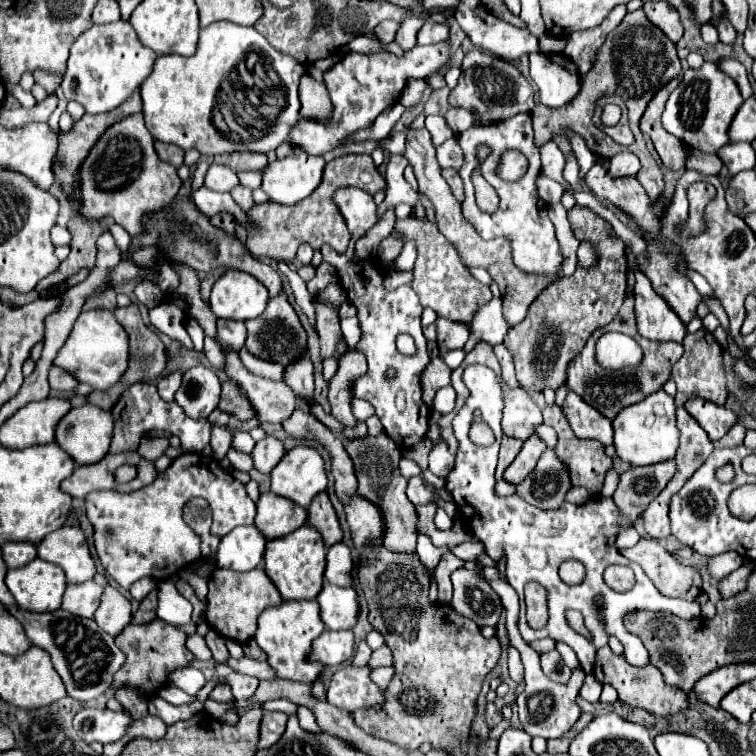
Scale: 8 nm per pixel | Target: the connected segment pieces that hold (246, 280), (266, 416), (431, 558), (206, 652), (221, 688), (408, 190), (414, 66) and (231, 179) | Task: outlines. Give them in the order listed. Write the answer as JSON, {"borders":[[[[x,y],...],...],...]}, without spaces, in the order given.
{"borders":[[[[227,270],[211,290],[211,310],[217,318],[251,320],[257,318],[269,300],[267,288],[247,272]]],[[[221,344],[221,350],[225,354],[223,372],[237,384],[241,384],[249,398],[253,398],[255,412],[261,422],[283,422],[291,416],[291,412],[297,406],[297,398],[293,396],[293,390],[285,382],[273,382],[267,378],[259,378],[251,374],[237,352],[231,348],[225,348]]],[[[419,534],[417,538],[417,554],[421,558],[421,562],[429,568],[429,570],[435,570],[435,566],[439,564],[441,556],[447,552],[447,548],[435,548],[429,540],[429,536],[425,534]]],[[[197,632],[187,636],[187,648],[189,648],[189,652],[193,652],[195,658],[201,658],[201,660],[209,660],[211,658],[211,650],[207,648],[205,638],[201,634],[197,634]]],[[[219,684],[211,694],[209,694],[211,700],[215,702],[231,702],[233,700],[233,694],[231,694],[231,688],[227,684]]],[[[391,156],[387,170],[385,170],[385,178],[387,178],[387,194],[384,201],[377,206],[378,221],[381,220],[383,214],[389,206],[397,206],[397,204],[407,204],[414,208],[417,204],[422,204],[427,212],[427,218],[431,222],[435,222],[435,210],[430,199],[421,195],[417,190],[413,190],[407,180],[403,178],[403,170],[409,162],[405,160],[405,156]]],[[[449,42],[433,44],[433,46],[415,46],[405,52],[401,58],[389,54],[385,50],[373,54],[357,54],[347,52],[333,68],[323,74],[323,82],[327,86],[333,110],[329,120],[313,120],[299,116],[293,132],[289,134],[291,146],[305,154],[321,156],[337,146],[341,146],[351,134],[363,128],[371,128],[375,118],[393,106],[399,100],[399,94],[407,80],[411,78],[425,78],[449,64]]],[[[211,164],[205,174],[205,188],[215,192],[229,192],[239,184],[237,174],[231,168],[225,168],[221,164]]]]}

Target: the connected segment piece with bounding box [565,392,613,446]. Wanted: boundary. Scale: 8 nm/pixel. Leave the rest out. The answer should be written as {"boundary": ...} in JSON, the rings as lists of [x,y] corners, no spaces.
{"boundary":[[[569,392],[565,400],[565,416],[577,438],[593,438],[605,446],[613,444],[611,420],[585,404],[575,392]]]}

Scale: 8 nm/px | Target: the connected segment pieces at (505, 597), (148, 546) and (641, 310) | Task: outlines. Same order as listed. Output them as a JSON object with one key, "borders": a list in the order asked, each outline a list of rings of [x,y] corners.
{"borders":[[[[503,580],[497,582],[489,582],[491,588],[501,596],[501,602],[505,606],[505,614],[507,614],[507,630],[509,630],[509,638],[511,644],[519,650],[523,666],[525,666],[525,690],[517,696],[517,706],[519,706],[519,720],[523,724],[523,730],[529,732],[531,736],[541,736],[541,738],[559,738],[563,736],[581,716],[581,708],[577,706],[577,696],[579,696],[579,688],[585,680],[585,672],[581,668],[577,668],[577,672],[573,672],[573,676],[569,678],[567,684],[555,684],[549,682],[547,676],[543,674],[540,665],[540,655],[523,642],[523,638],[519,636],[517,630],[517,616],[519,616],[519,596],[517,592],[505,584]]],[[[181,454],[157,476],[157,480],[137,492],[119,494],[115,490],[91,492],[85,498],[87,518],[95,528],[95,548],[109,576],[129,588],[133,582],[151,576],[167,580],[177,576],[185,566],[201,560],[201,538],[183,522],[183,506],[191,498],[205,498],[211,506],[211,534],[225,536],[237,526],[251,526],[255,502],[247,496],[245,486],[225,472],[215,458],[201,454]]],[[[635,272],[635,312],[637,328],[641,336],[649,340],[673,340],[683,342],[687,328],[681,318],[669,308],[669,304],[651,288],[651,282],[645,274]]]]}

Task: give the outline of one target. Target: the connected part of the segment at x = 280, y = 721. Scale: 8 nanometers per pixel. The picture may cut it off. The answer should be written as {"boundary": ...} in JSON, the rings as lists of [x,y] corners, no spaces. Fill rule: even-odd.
{"boundary":[[[263,712],[261,720],[261,738],[259,738],[259,748],[269,748],[273,746],[285,732],[285,722],[287,714],[283,712]]]}

